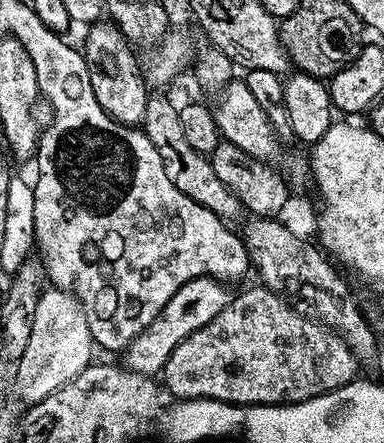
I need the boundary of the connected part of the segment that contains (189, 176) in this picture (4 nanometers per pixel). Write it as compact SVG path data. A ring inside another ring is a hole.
M151 92L148 107L144 107L144 119L140 128L148 135L152 147L156 147L160 163L164 163L164 172L167 173L168 179L172 179L172 187L184 191L184 195L200 203L200 207L208 207L208 211L212 211L212 215L222 221L234 223L238 216L243 216L242 204L227 185L220 183L220 175L216 175L213 160L207 154L196 151L187 142L175 102L170 102L162 93Z

